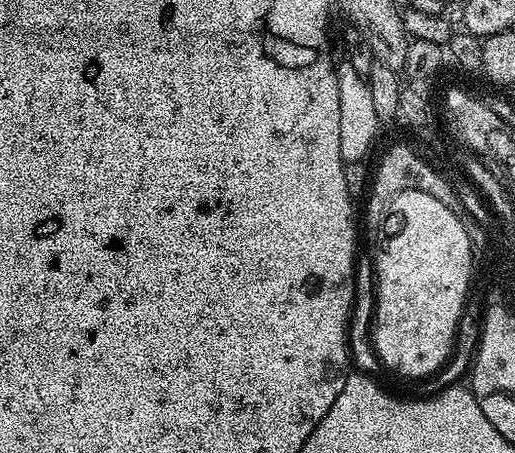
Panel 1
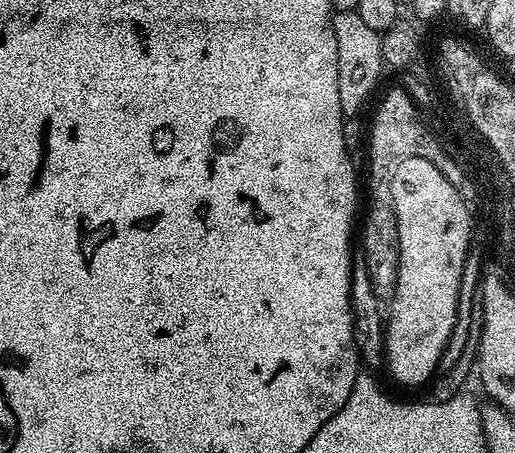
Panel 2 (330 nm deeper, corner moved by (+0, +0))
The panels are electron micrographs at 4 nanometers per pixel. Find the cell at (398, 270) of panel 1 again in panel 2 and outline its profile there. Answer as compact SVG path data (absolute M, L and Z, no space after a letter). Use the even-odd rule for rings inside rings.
M423 161L401 162L395 171L394 180L390 182L388 195L392 202L393 213L396 215L397 240L396 246L400 248L400 257L397 266L397 286L396 293L392 296L390 307L386 312L386 368L392 371L392 376L400 384L424 384L436 372L436 367L440 364L440 359L445 359L448 344L452 341L452 331L456 329L456 311L458 310L458 290L459 283L459 261L463 259L464 243L467 240L467 219L465 218L464 207L457 200L455 192L451 192L450 186L445 185L440 173L436 172L432 165Z

